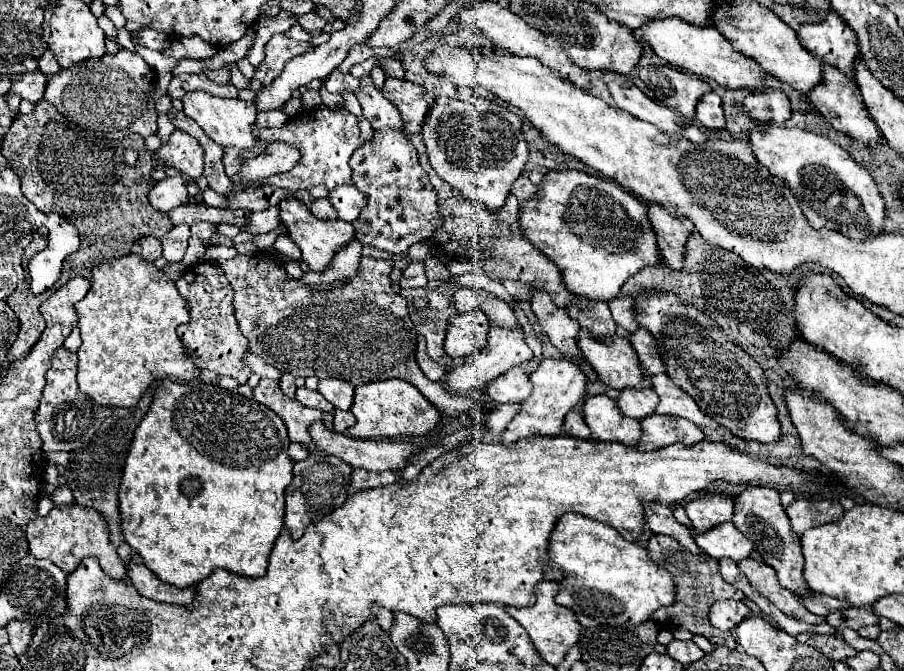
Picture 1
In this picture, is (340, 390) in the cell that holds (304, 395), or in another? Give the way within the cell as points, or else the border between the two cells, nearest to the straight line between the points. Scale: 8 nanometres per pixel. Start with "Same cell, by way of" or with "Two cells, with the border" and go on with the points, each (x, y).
Two cells, with the border (317, 390), (317, 392), (319, 392), (319, 394), (321, 394), (321, 396), (325, 398), (325, 400), (328, 400), (334, 406), (334, 409)

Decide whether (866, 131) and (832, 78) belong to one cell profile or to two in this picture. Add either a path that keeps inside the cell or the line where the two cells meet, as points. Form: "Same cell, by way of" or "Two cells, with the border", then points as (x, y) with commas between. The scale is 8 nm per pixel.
Same cell, by way of (838, 105)

